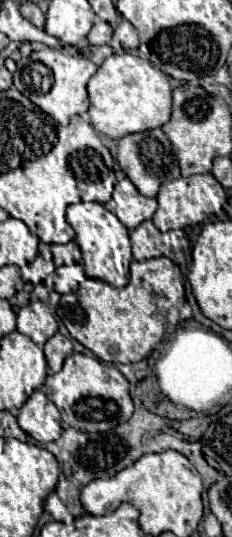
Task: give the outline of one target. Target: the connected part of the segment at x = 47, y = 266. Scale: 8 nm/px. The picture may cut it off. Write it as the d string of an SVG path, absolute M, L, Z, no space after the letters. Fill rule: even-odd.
M38 254L33 262L20 269L20 274L24 282L30 282L36 285L44 281L55 269L56 267L52 260L46 261Z

